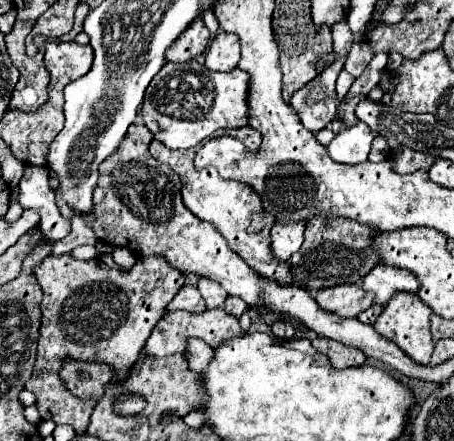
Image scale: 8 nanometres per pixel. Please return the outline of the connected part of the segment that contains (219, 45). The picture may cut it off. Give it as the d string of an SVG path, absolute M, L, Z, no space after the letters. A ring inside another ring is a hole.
M219 32L207 48L205 66L209 70L229 72L239 62L239 38L235 34Z

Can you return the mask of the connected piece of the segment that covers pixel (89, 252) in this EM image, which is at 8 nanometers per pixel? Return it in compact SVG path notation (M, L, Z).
M91 245L78 246L71 251L71 254L80 260L89 260L99 256L96 247Z

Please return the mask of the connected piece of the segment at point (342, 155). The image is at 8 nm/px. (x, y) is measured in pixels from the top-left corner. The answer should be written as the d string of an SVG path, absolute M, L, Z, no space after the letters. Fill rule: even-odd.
M357 122L355 126L343 128L339 134L335 134L331 144L327 146L327 152L335 162L361 164L369 156L371 142L373 134L369 126L365 126L365 122Z

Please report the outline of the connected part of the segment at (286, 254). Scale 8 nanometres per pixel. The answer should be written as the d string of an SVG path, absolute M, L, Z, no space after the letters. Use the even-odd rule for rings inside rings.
M293 222L293 226L277 226L275 224L271 228L273 258L287 262L291 258L291 254L295 254L301 248L303 232L305 232L303 222Z

